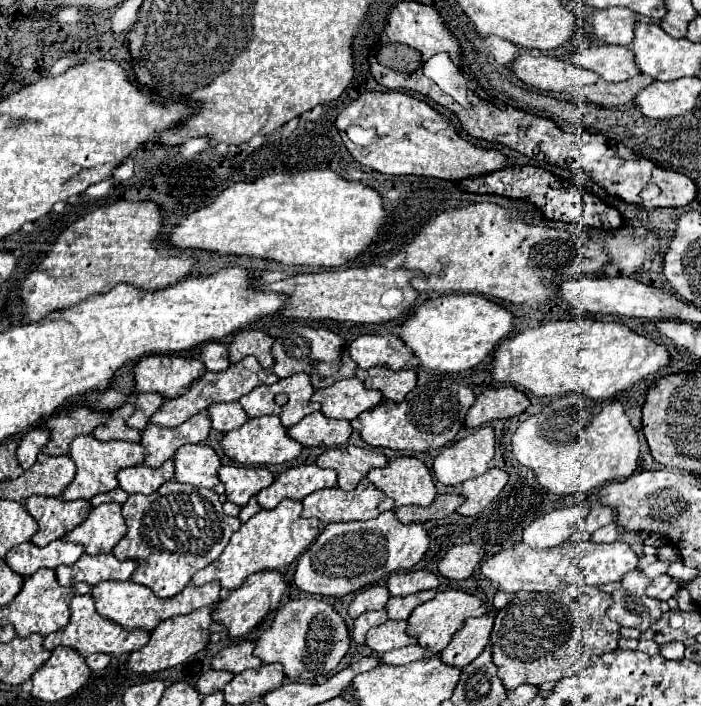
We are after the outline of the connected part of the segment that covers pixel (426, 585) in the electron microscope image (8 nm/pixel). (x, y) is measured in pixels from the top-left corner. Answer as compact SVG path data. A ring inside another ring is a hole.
M429 570L417 572L395 572L387 580L387 588L391 596L409 596L421 590L437 590L439 580Z

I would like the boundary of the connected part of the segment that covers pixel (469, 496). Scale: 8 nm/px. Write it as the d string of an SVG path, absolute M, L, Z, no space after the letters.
M491 468L485 474L465 480L461 494L465 496L465 502L457 508L461 516L475 516L479 514L507 484L509 474L499 468Z

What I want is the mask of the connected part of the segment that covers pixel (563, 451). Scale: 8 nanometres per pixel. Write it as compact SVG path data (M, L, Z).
M569 394L547 404L539 414L529 416L513 434L513 456L535 472L537 482L553 494L583 494L597 486L605 486L613 480L631 476L637 470L639 460L639 438L631 426L625 408L619 400L613 402L591 402L579 394Z

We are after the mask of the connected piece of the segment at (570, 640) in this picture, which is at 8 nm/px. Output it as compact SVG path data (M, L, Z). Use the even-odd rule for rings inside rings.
M567 586L553 594L517 592L511 602L497 612L491 632L493 662L499 668L503 686L515 690L521 684L537 686L557 682L585 668L591 656L613 652L621 634L619 624L611 622L605 614L609 606L611 596L591 586Z

